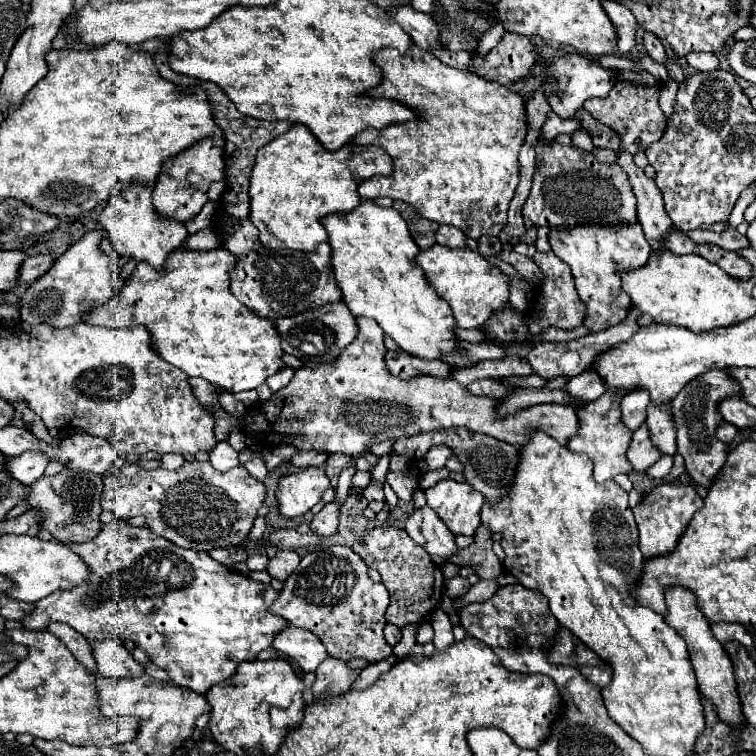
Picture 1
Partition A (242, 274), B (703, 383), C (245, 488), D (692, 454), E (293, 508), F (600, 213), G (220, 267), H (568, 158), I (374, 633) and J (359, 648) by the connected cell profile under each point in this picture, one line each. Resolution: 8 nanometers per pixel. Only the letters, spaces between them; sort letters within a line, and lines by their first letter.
A
B D
C
E
F H
G
I J

